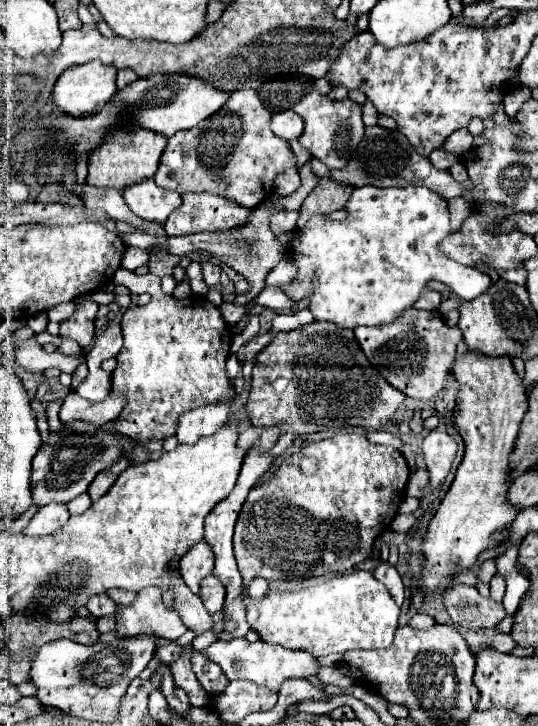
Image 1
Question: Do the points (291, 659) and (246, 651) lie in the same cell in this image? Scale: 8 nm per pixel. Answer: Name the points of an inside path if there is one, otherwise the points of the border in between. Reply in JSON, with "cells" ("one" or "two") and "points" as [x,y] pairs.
{"cells":"one","points":[[280,671]]}

